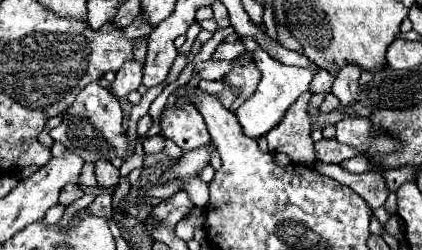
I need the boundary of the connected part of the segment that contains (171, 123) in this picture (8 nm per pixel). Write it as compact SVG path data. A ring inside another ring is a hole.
M191 104L181 108L167 108L161 116L161 128L163 136L173 140L181 150L195 150L211 144L203 116Z

